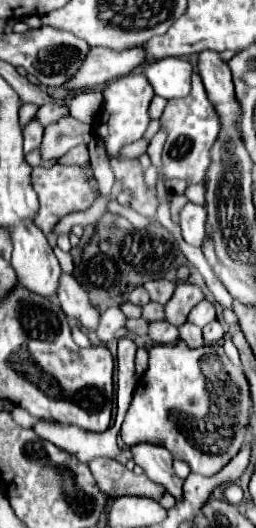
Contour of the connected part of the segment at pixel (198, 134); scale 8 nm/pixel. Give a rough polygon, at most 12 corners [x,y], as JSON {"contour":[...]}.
{"contour":[[198,73],[170,99],[164,177],[204,183],[220,119]]}

